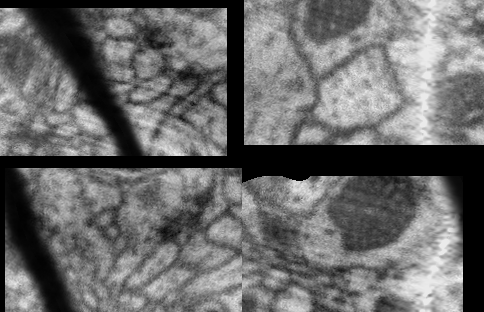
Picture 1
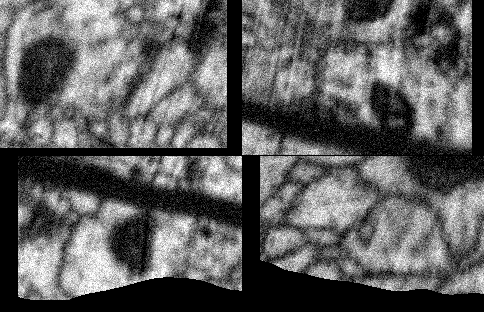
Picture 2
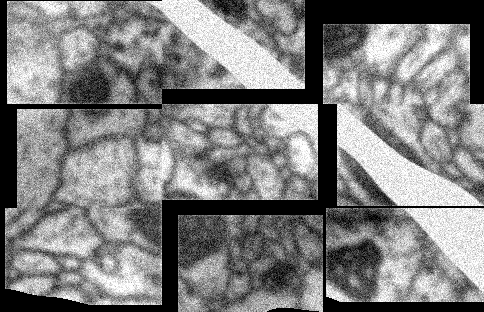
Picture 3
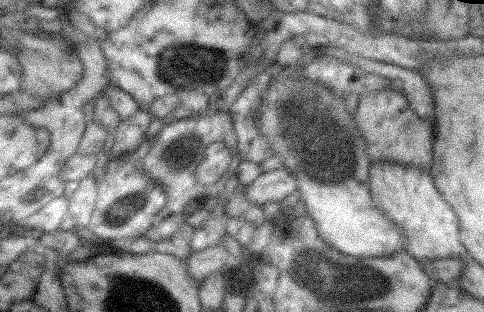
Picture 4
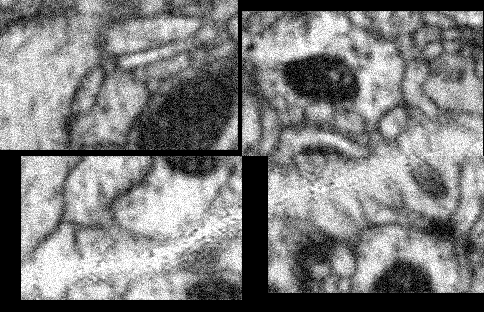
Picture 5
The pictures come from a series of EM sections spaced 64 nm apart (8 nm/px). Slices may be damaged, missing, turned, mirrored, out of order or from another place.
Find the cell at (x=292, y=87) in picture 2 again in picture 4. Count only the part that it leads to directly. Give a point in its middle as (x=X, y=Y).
(x=418, y=90)

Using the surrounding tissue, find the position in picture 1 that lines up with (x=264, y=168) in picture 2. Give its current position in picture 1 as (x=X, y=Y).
(x=273, y=131)

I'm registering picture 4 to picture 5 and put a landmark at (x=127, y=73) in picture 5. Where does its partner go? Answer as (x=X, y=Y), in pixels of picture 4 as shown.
(x=378, y=81)

